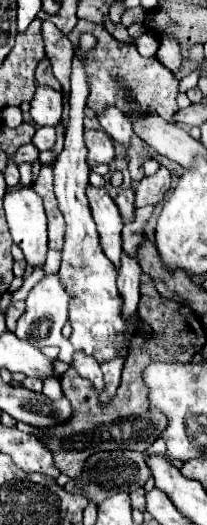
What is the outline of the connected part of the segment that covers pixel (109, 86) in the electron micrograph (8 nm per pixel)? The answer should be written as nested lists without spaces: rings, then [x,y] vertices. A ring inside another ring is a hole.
[[[79,20],[77,26],[73,28],[73,32],[69,34],[69,40],[77,46],[77,40],[79,40],[79,34],[81,32],[91,32],[97,36],[97,46],[87,54],[87,60],[85,60],[85,70],[89,74],[89,84],[91,84],[91,94],[89,94],[89,100],[87,100],[87,106],[93,110],[93,112],[105,112],[105,108],[121,108],[121,112],[125,114],[131,114],[129,120],[133,120],[133,116],[141,116],[141,112],[157,112],[157,116],[161,116],[163,120],[167,120],[169,124],[175,124],[173,118],[177,114],[177,92],[179,92],[179,80],[157,60],[157,58],[145,58],[137,52],[137,46],[135,44],[123,44],[119,40],[115,40],[103,26],[99,24],[93,24],[93,22],[87,22],[87,20]]]

